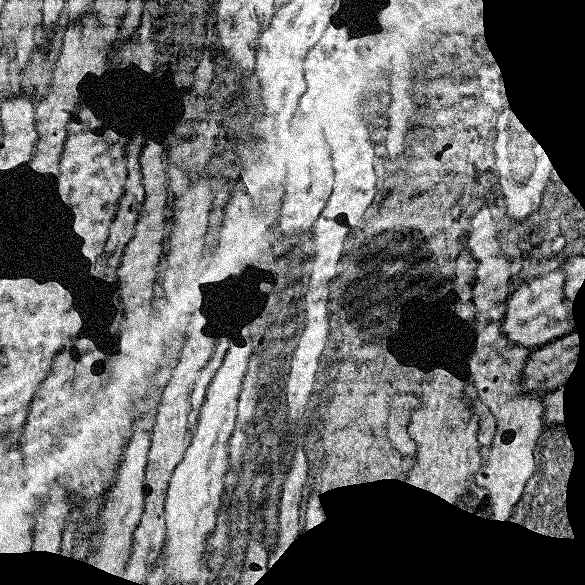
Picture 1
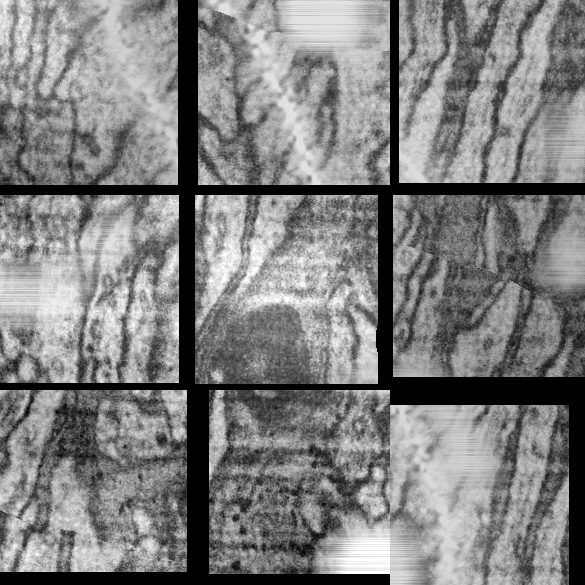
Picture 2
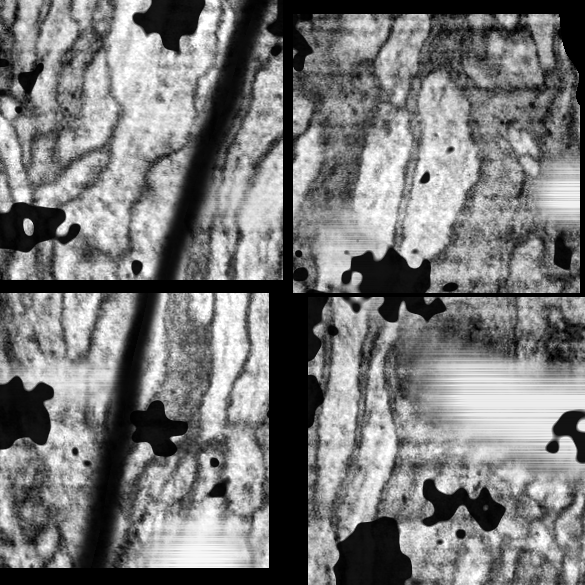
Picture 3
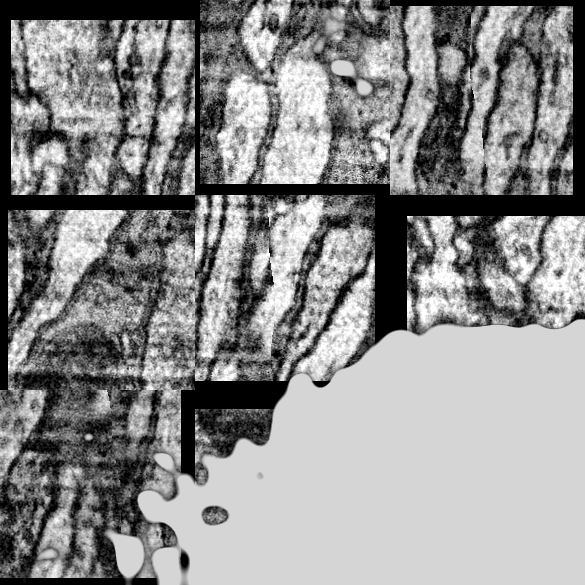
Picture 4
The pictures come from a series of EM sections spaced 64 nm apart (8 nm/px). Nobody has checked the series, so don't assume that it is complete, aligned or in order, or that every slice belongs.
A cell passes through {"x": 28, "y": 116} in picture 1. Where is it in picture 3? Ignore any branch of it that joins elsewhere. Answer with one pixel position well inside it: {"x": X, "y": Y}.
{"x": 100, "y": 109}

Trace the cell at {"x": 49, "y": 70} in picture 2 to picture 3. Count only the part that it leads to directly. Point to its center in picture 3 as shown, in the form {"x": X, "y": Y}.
{"x": 47, "y": 197}

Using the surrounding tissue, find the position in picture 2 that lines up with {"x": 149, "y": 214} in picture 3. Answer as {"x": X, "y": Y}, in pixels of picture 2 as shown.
{"x": 137, "y": 8}

